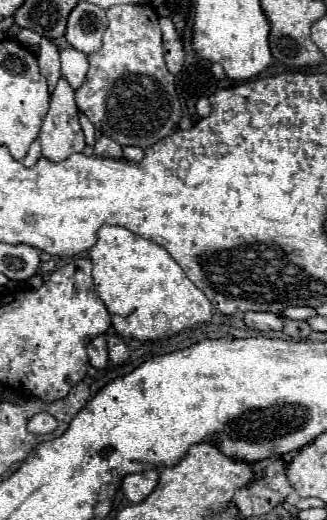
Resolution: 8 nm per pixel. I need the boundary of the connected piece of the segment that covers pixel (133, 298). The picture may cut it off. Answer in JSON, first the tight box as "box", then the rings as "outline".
{"box":[90,226,212,340],"outline":[[[102,226],[98,230],[98,242],[90,248],[90,258],[94,264],[92,278],[96,286],[96,294],[106,304],[114,330],[124,338],[136,338],[136,340],[160,340],[174,336],[176,332],[190,328],[200,322],[208,322],[212,318],[212,304],[210,300],[198,290],[184,270],[176,264],[176,260],[158,244],[130,232],[122,226]]]}

